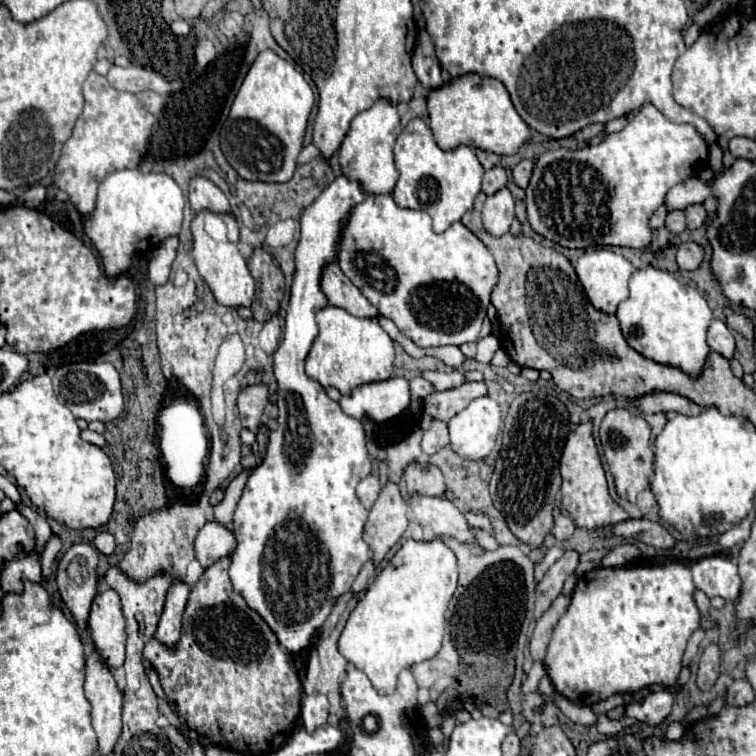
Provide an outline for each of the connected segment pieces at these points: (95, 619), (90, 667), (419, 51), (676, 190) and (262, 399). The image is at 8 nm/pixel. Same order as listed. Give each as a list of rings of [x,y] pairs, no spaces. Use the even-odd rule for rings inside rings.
[[[106,589],[96,595],[88,619],[94,645],[110,669],[124,665],[124,615],[116,591]]]
[[[98,653],[86,661],[86,699],[92,705],[92,727],[98,735],[98,751],[108,755],[120,737],[122,693],[116,687],[114,675],[104,667]]]
[[[422,29],[416,37],[412,67],[414,67],[414,73],[416,73],[418,81],[426,89],[436,89],[444,83],[442,81],[442,69],[440,69],[440,63],[438,63],[436,55],[434,55],[434,45],[432,45],[432,39],[426,33],[426,29]]]
[[[692,177],[692,179],[686,179],[684,183],[678,183],[676,187],[672,187],[672,191],[668,191],[666,205],[670,211],[686,209],[694,203],[704,203],[710,195],[712,195],[712,183]]]
[[[256,383],[252,387],[242,389],[238,395],[238,411],[240,411],[242,427],[256,433],[266,403],[268,403],[268,387],[266,385]]]

